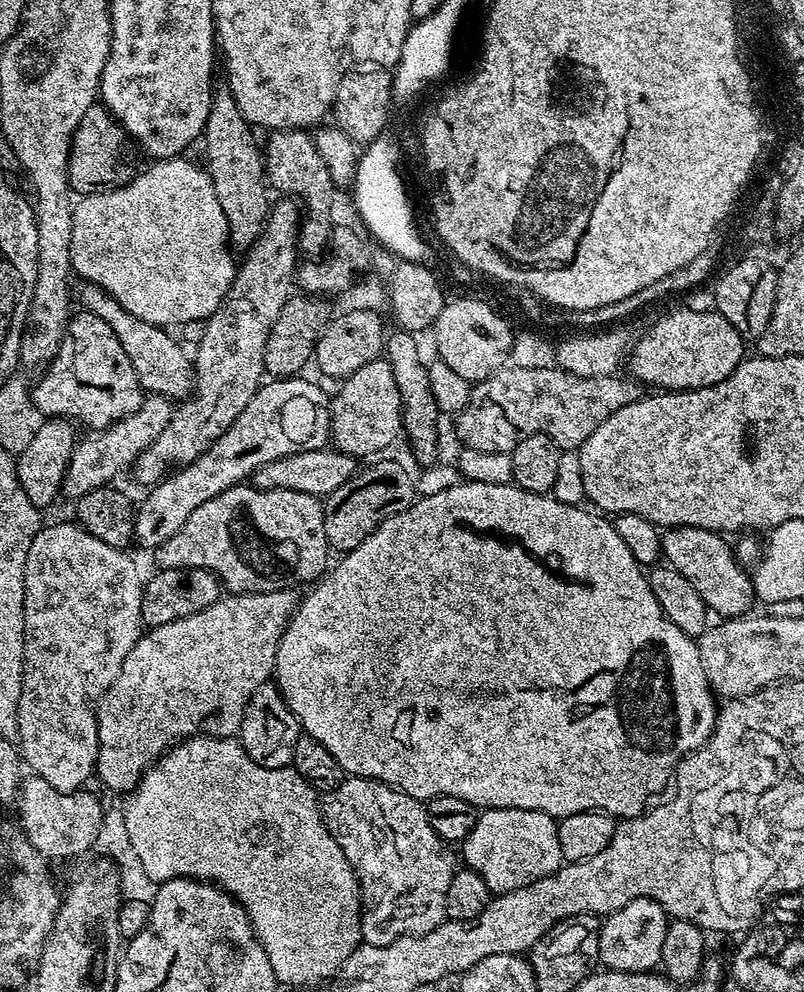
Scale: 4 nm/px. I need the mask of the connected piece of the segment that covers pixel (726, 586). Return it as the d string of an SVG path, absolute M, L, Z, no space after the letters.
M694 526L670 528L660 537L660 551L670 567L678 570L678 574L682 574L682 578L687 578L694 585L694 590L702 594L702 602L707 606L709 613L716 615L717 612L717 617L720 618L735 618L745 615L751 609L748 607L754 604L753 577L749 569L736 559L733 545L727 544L724 540L727 539L721 533L702 530Z

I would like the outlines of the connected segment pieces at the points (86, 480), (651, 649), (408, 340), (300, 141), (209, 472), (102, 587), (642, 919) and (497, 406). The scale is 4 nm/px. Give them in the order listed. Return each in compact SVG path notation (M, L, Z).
M145 395L134 414L122 417L109 428L97 431L89 440L81 439L72 451L72 458L64 475L63 495L75 502L90 490L109 487L112 480L123 468L129 469L139 455L155 442L162 430L170 422L174 411L171 399L165 396Z
M464 480L449 489L441 490L438 494L421 496L406 510L386 518L362 546L358 546L352 552L343 553L340 561L329 567L326 575L311 589L308 597L301 599L296 605L296 612L292 621L286 626L286 630L280 639L278 654L276 655L276 670L274 683L280 689L280 694L285 700L286 706L296 715L303 735L310 738L318 738L330 754L338 761L341 773L348 776L365 776L371 780L381 780L391 788L399 792L410 794L415 800L427 802L436 796L453 796L473 804L477 809L486 808L517 808L518 810L538 810L557 818L563 818L579 812L606 812L617 818L631 818L639 816L649 807L648 796L659 797L660 791L669 787L675 773L678 758L683 758L690 752L697 752L710 738L710 734L716 725L718 700L712 687L708 684L706 670L702 670L702 658L700 657L700 645L693 637L682 634L670 618L658 606L658 598L654 598L654 590L650 590L650 582L645 569L630 554L626 542L622 542L615 523L595 511L587 512L587 507L575 504L563 504L556 497L543 492L528 492L519 488L514 482L510 484L491 484L490 482L474 482Z
M396 328L385 339L385 357L394 370L395 382L403 404L402 428L405 437L412 442L412 452L420 462L419 465L431 465L438 455L438 428L440 411L431 390L430 374L427 365L420 356L420 350L416 342L417 337L404 329Z
M276 130L269 136L272 137L269 138L268 145L265 143L262 148L267 183L275 191L277 188L285 197L299 198L303 201L306 205L306 215L300 227L299 251L308 258L323 257L329 251L334 235L334 223L332 224L334 185L330 174L327 173L327 168L319 156L313 137L307 131Z
M303 375L272 378L261 384L260 388L246 403L246 408L238 414L233 424L199 458L188 465L164 476L155 486L147 489L148 497L139 501L134 522L134 540L144 548L155 550L166 542L166 538L178 534L178 529L202 502L210 502L218 494L230 490L236 484L245 483L266 462L286 458L306 450L318 450L329 443L332 434L332 406L329 393L324 393L312 380L303 380Z
M75 522L69 524L45 523L40 533L30 542L30 554L26 554L26 570L24 571L24 677L22 690L18 698L16 711L16 734L20 755L23 763L30 767L31 775L46 778L54 790L63 792L78 792L85 787L88 779L93 779L98 758L98 722L96 721L96 706L104 692L118 678L118 670L122 670L122 662L126 662L126 654L134 650L134 646L144 635L146 625L142 618L142 598L144 597L145 581L140 580L140 572L129 553L122 548L106 546L102 538L94 538L85 528Z
M634 898L603 917L598 938L598 960L610 972L646 972L655 969L662 958L662 942L670 917L664 907L650 898Z
M505 366L471 389L468 404L455 417L454 427L461 445L474 450L510 454L522 438L539 432L554 438L561 450L579 450L614 410L622 410L622 406L641 396L641 385L631 378L623 380L620 374L582 378L555 366L544 369Z

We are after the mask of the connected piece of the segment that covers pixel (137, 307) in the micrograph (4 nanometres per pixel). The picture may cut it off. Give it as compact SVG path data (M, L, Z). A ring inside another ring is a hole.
M188 158L155 161L153 168L133 175L127 184L81 195L72 210L73 273L103 288L130 314L159 326L207 320L230 290L238 267L232 261L226 214L222 214L212 180L201 165L184 159Z

